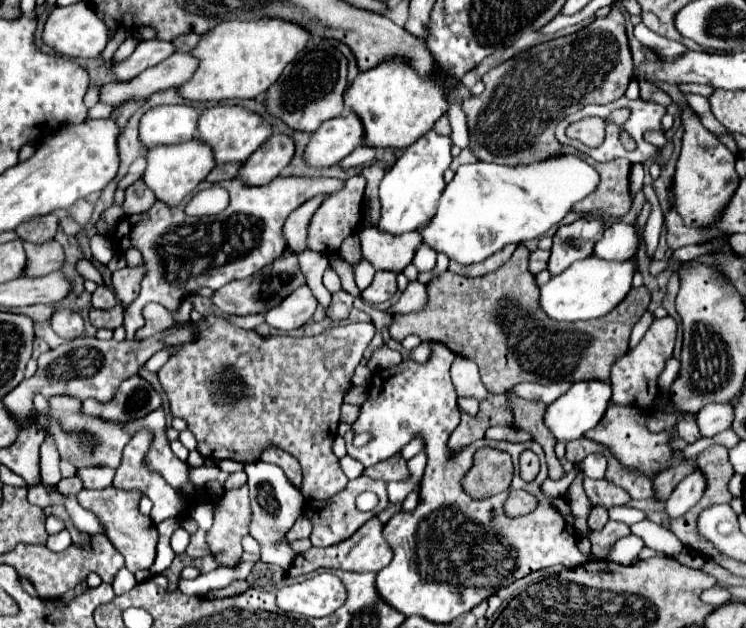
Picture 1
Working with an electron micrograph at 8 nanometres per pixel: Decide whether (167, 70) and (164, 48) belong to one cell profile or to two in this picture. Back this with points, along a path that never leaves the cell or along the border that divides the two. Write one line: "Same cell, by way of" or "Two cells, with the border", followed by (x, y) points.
Two cells, with the border (114, 79), (129, 81), (140, 75), (142, 71), (165, 61), (175, 52)

